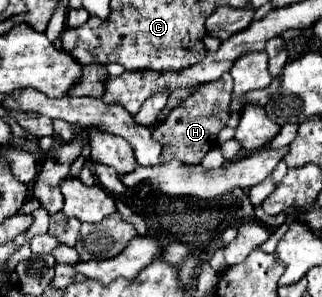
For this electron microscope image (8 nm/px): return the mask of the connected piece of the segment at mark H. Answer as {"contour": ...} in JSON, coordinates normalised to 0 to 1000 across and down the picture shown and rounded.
{"contour":[[[683,259],[677,273],[652,273],[621,286],[565,354],[547,354],[528,387],[478,431],[472,465],[497,475],[506,495],[509,549],[528,535],[553,535],[578,556],[615,556],[627,529],[671,495],[671,455],[689,428],[702,428],[714,387],[714,327],[720,327],[720,259]]]}

